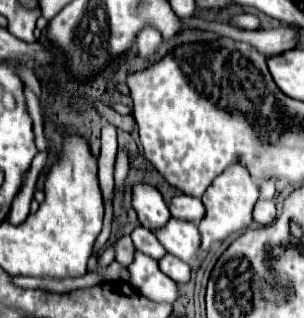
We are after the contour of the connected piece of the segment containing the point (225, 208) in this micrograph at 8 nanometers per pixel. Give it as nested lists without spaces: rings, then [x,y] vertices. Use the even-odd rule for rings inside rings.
[[[241,165],[227,167],[227,171],[223,171],[203,195],[203,205],[207,213],[203,217],[203,223],[199,223],[201,249],[205,251],[209,249],[211,243],[225,241],[229,235],[247,229],[253,223],[253,205],[257,203],[257,197],[259,197],[259,187],[253,181],[253,177],[247,173],[247,169]]]

